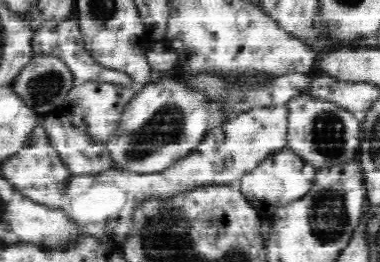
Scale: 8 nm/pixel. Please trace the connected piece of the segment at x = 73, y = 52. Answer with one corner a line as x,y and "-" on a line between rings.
67,19
64,20
64,22
46,22
44,25
41,25
40,28
36,29
36,34
34,34
34,38
32,38
34,54
54,55
61,58
66,63
66,66
69,66
69,69
73,72
76,83
80,85
86,82
100,82
124,86
125,88
136,86
136,83
128,77
125,72
108,69
98,64
90,54
90,51
85,49
80,32
78,20

